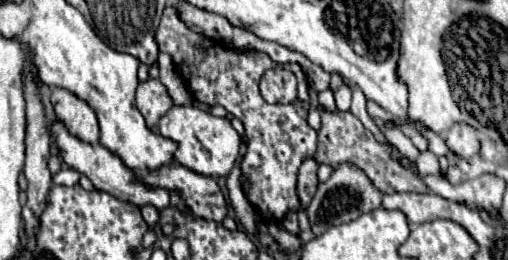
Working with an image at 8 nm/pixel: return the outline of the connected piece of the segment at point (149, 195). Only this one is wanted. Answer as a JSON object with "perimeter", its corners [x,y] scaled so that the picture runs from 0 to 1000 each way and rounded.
{"perimeter":[[[110,469],[98,500],[102,500],[102,515],[110,523],[110,554],[114,554],[114,569],[118,569],[122,615],[126,615],[138,646],[154,654],[157,669],[169,669],[169,677],[181,692],[185,723],[205,731],[205,738],[228,754],[232,769],[244,769],[244,777],[256,777],[256,785],[268,785],[268,792],[299,785],[299,792],[307,792],[311,808],[323,808],[323,800],[335,792],[335,738],[331,738],[327,723],[291,715],[291,708],[283,708],[280,692],[272,692],[272,669],[268,669],[260,646],[252,646],[252,638],[236,615],[236,600],[228,600],[228,592],[217,585],[213,569],[201,569],[197,554],[181,562],[181,554],[173,554],[173,546],[154,538],[154,531],[142,523],[142,515],[126,492],[126,477],[118,477],[118,469]]]}

